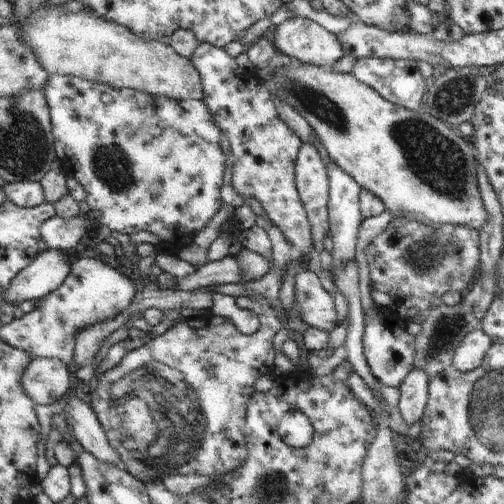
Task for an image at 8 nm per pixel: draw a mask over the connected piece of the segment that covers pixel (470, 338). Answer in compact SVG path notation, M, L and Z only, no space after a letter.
M473 330L469 334L465 334L463 342L455 348L453 358L451 358L451 368L455 368L457 372L465 374L465 372L473 372L481 366L489 346L493 346L491 338L487 334L483 334L481 330Z

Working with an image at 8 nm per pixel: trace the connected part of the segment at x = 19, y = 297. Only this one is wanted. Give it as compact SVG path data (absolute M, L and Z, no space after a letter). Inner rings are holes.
M45 250L31 266L27 266L11 284L9 290L1 292L1 298L11 304L19 306L25 300L39 300L47 298L55 290L63 286L63 280L71 274L71 266L67 258L59 250Z

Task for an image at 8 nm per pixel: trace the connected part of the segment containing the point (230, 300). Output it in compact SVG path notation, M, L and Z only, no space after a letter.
M207 292L211 296L211 316L215 320L223 318L223 320L231 320L239 332L243 332L245 336L251 336L257 332L259 324L257 324L257 318L251 314L251 312L245 312L241 310L237 304L235 304L235 298L233 296L225 296L225 294L219 294L219 292Z

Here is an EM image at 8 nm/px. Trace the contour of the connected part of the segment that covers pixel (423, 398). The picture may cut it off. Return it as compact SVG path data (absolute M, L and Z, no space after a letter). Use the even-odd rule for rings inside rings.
M413 368L405 380L399 384L399 412L403 422L409 426L413 424L419 416L423 416L425 404L429 400L429 376L425 370Z

